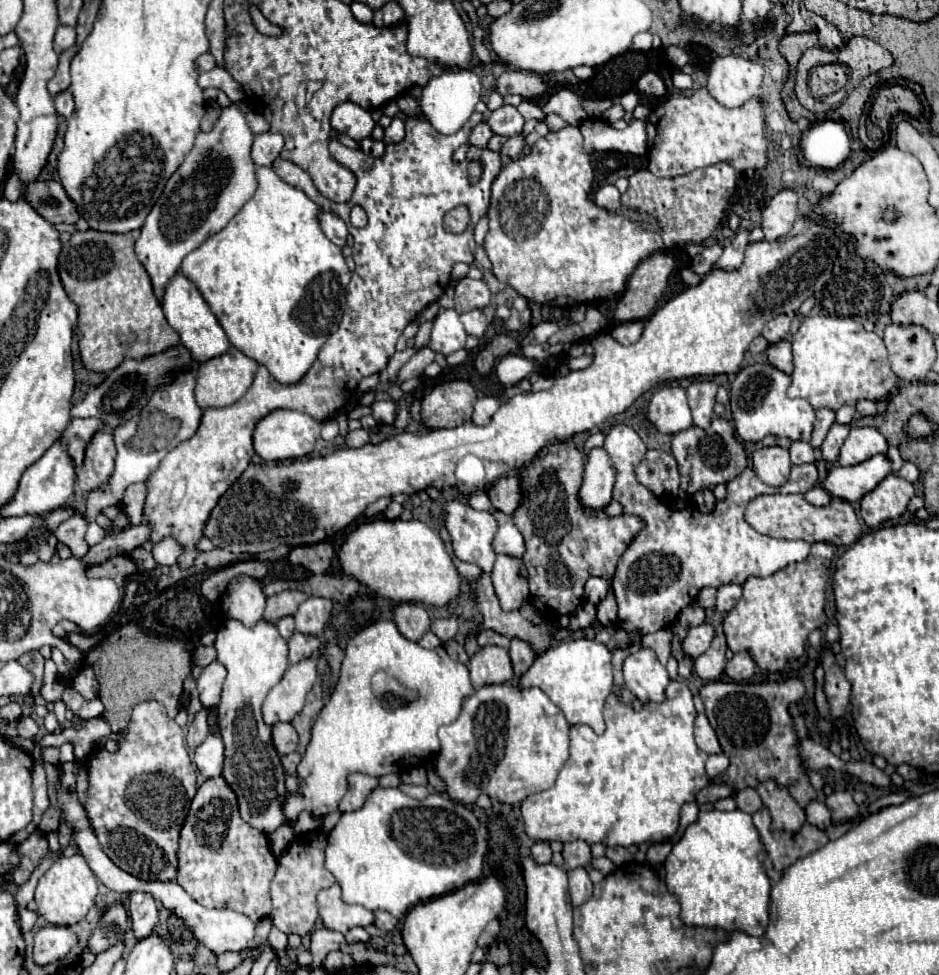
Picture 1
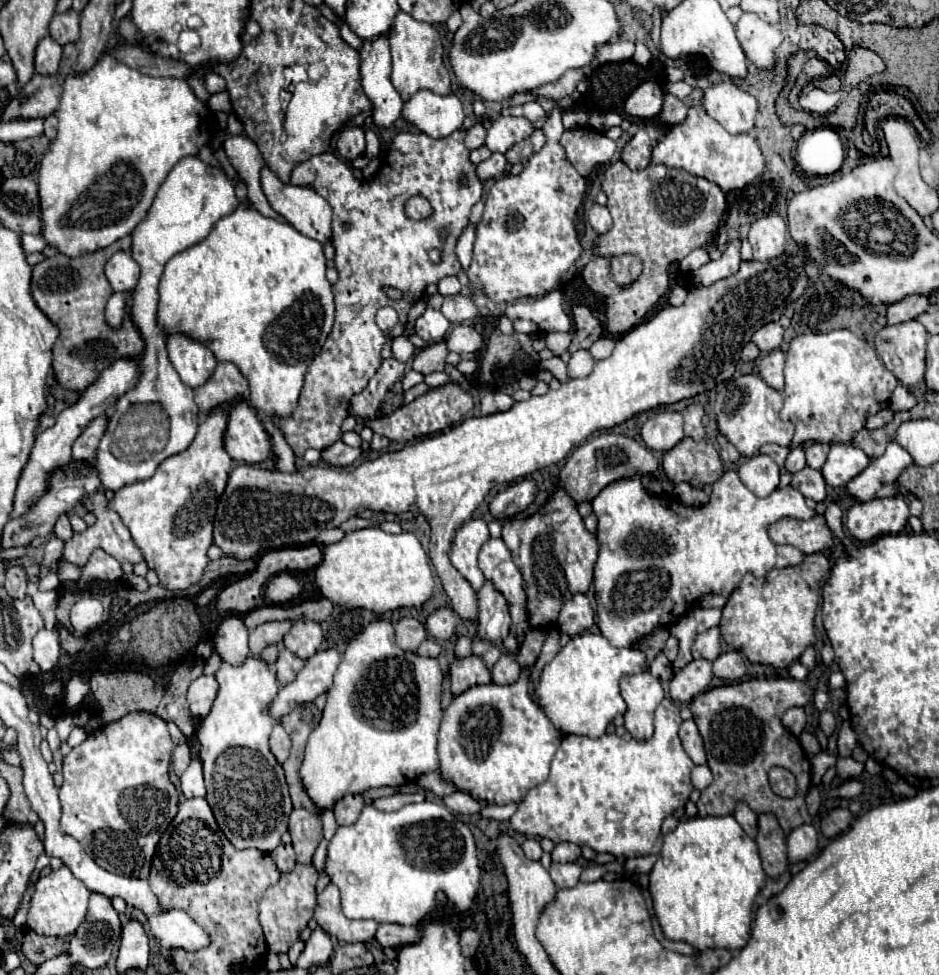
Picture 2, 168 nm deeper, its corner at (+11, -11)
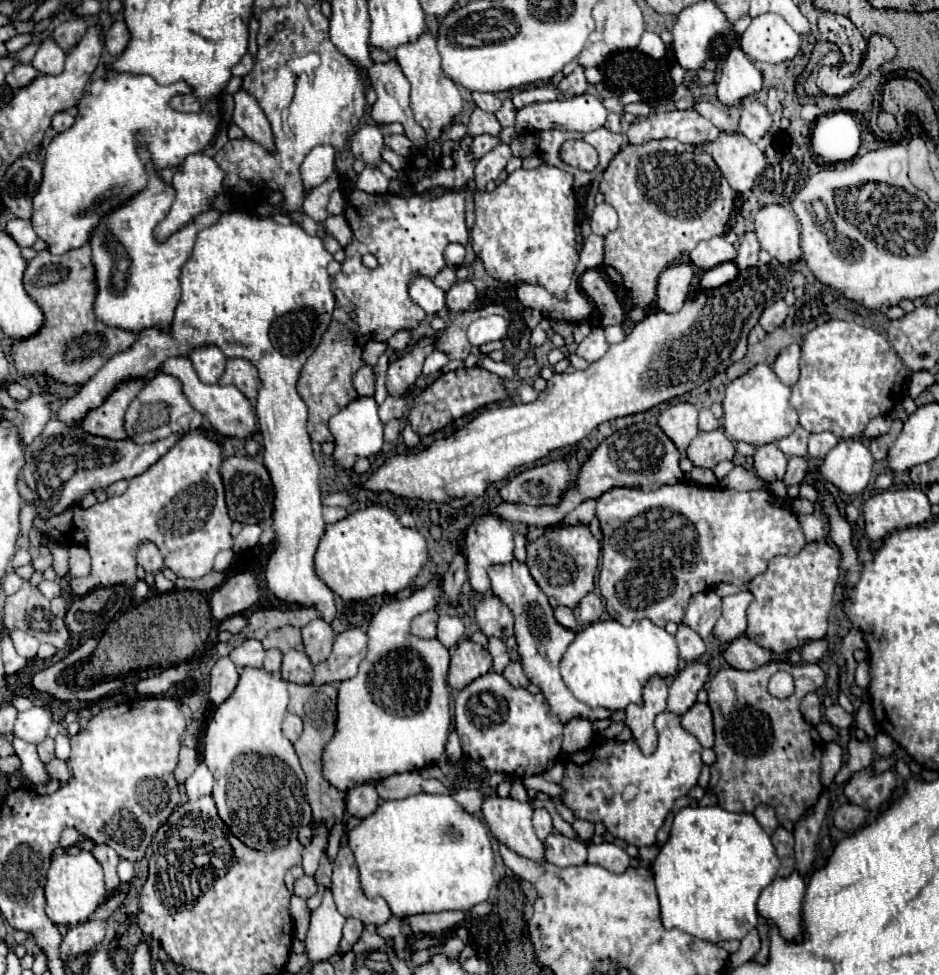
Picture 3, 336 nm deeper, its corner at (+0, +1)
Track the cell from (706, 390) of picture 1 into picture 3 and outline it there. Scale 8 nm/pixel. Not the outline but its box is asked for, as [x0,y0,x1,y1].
[700,409,720,431]

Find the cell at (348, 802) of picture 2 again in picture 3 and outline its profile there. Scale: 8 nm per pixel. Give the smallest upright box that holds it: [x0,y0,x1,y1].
[348,785,378,819]

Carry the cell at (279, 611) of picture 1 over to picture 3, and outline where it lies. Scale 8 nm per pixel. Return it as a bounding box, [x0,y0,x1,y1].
[262,627,304,653]

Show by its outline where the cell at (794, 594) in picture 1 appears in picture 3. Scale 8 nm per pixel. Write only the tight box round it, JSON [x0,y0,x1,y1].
[746,541,840,653]

